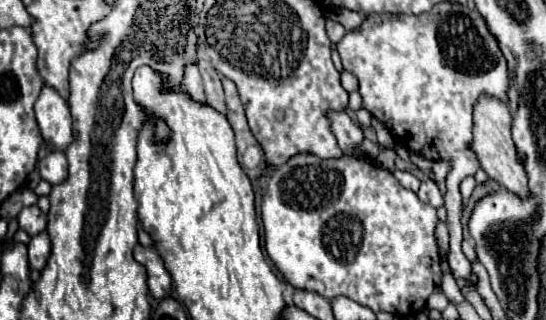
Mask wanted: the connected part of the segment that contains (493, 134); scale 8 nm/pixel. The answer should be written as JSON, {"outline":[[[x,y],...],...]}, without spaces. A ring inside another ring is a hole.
{"outline":[[[483,93],[483,97],[479,97],[479,101],[475,103],[473,109],[473,141],[471,141],[471,149],[475,149],[477,161],[483,167],[483,171],[495,179],[501,187],[513,191],[519,197],[529,197],[529,189],[527,189],[527,175],[523,165],[517,161],[515,157],[515,143],[511,139],[511,113],[507,109],[505,101],[499,101],[497,97],[487,97]]]}

